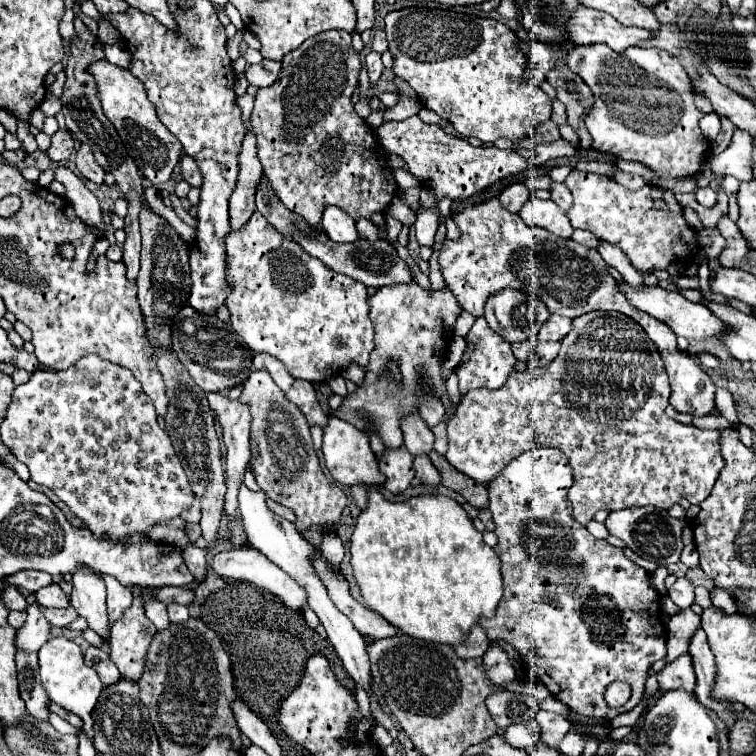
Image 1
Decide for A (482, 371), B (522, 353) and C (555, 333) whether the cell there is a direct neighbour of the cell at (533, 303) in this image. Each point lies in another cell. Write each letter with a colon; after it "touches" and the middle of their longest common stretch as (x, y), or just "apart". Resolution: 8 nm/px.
A: touches (494, 331)
B: touches (522, 340)
C: touches (542, 325)

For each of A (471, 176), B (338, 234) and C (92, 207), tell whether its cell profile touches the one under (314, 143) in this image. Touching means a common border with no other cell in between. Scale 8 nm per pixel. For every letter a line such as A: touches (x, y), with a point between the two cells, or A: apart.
A: touches (380, 145)
B: touches (341, 209)
C: apart

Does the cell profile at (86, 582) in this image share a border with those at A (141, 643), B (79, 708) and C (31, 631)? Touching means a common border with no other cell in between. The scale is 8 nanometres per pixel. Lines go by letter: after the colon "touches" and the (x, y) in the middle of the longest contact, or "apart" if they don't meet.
A: touches (108, 634)
B: apart
C: apart

